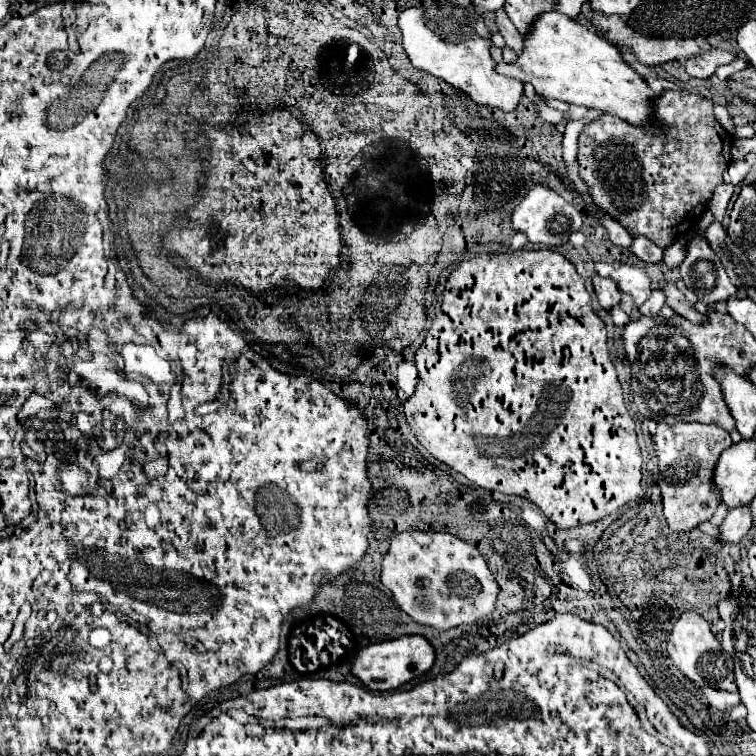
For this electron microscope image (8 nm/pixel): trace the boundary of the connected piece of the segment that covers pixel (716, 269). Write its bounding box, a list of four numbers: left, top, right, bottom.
[679,229,737,307]

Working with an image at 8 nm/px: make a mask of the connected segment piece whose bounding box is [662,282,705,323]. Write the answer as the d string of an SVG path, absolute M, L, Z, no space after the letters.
M670 282L665 284L662 290L663 293L665 293L665 297L667 297L667 305L669 305L677 315L689 319L691 323L703 323L705 317L693 309L693 305L685 299L685 295L679 291L675 283Z

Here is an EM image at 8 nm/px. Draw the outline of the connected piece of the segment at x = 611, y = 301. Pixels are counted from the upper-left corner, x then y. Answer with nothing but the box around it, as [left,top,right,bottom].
[593,275,621,309]

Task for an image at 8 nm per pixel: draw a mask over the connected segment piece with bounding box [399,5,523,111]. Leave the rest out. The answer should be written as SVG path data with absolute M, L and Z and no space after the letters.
M411 7L405 9L399 15L399 29L403 33L403 47L413 63L413 67L423 69L451 87L457 87L459 91L467 93L477 105L487 105L495 107L501 111L513 111L523 95L523 83L505 75L499 75L495 71L497 63L491 59L491 41L481 39L475 33L471 33L467 39L463 37L461 41L447 41L441 37L427 21L425 7Z

